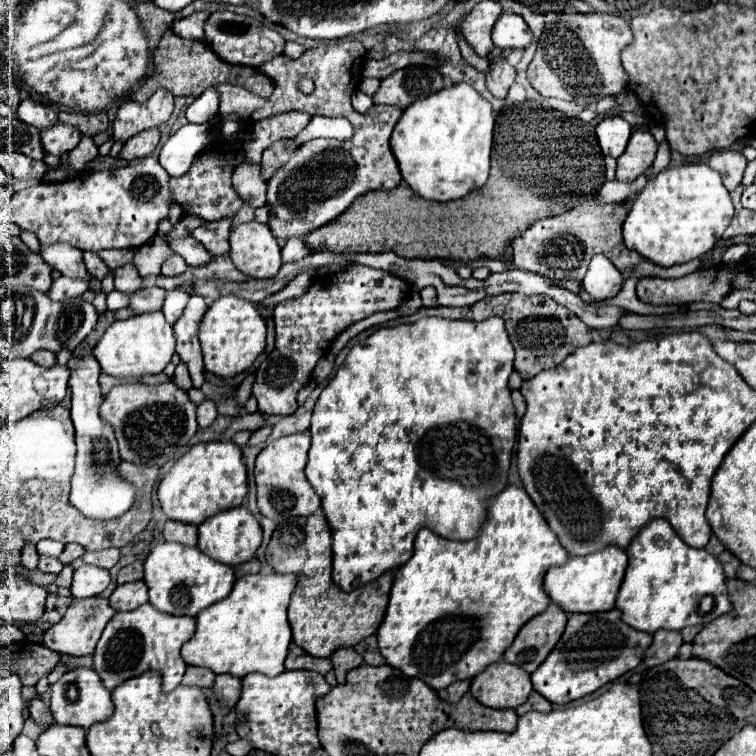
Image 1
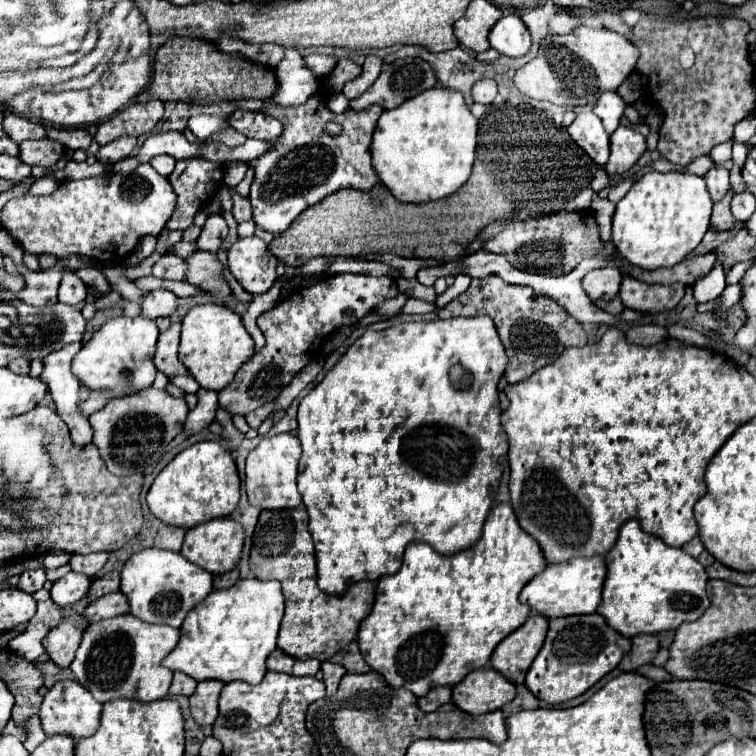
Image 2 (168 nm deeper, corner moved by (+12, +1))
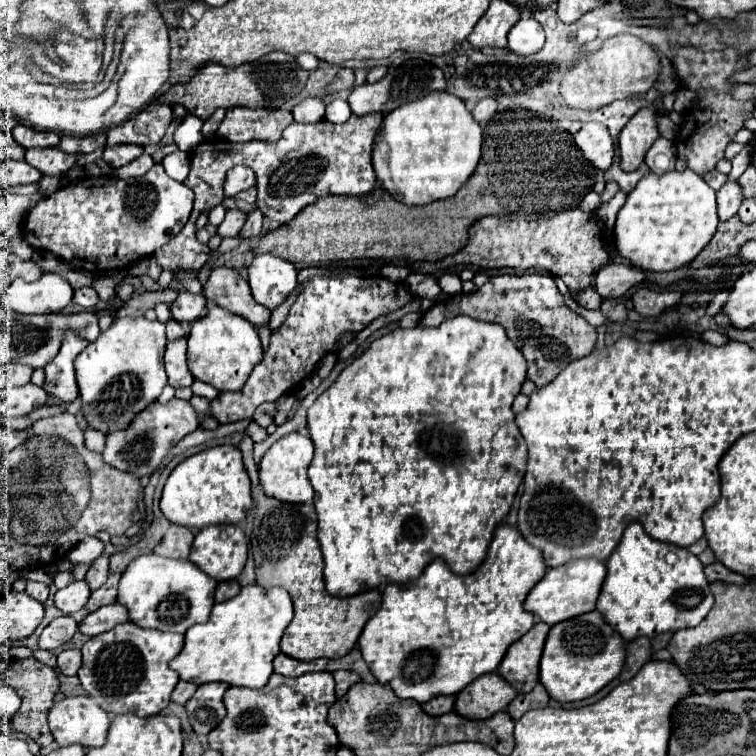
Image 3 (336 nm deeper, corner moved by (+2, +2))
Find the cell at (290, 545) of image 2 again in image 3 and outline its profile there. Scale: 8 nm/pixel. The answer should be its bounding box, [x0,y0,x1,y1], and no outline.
[240,437,382,661]

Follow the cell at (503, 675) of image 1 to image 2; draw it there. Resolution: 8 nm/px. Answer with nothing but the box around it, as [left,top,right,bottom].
[452,666,516,714]

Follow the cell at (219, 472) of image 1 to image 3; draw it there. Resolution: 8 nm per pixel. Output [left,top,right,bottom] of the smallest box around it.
[160,445,252,531]

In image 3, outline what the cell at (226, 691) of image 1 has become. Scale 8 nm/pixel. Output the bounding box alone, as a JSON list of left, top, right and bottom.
[184,683,226,735]

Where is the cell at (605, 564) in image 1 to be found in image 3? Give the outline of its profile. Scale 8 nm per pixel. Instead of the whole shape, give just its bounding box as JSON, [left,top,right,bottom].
[524,559,606,625]

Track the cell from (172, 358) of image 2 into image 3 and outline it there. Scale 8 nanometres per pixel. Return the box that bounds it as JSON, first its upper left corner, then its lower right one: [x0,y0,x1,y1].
[166,339,194,387]

